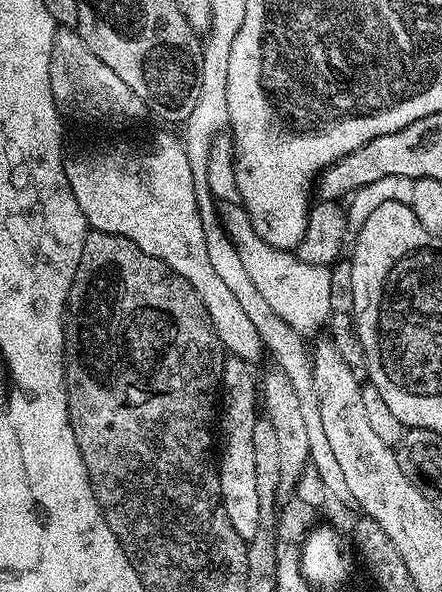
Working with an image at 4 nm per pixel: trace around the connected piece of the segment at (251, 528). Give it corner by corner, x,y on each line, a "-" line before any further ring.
226,357
225,365
221,367
221,381
224,386
223,426
225,422
225,458
220,459
222,487
237,490
237,503
232,503
229,519
239,532
239,536
250,540
259,528
259,497
255,486
255,455
252,437
255,424
259,417
259,382
253,378
253,370
244,358

